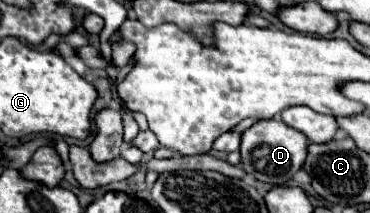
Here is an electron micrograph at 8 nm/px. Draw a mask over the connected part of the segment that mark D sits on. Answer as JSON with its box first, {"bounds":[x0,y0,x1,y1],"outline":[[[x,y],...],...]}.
{"bounds":[241,119,307,185],"outline":[[[259,119],[241,133],[241,167],[263,183],[285,185],[301,169],[307,155],[307,137],[297,129],[287,127],[281,119]]]}

